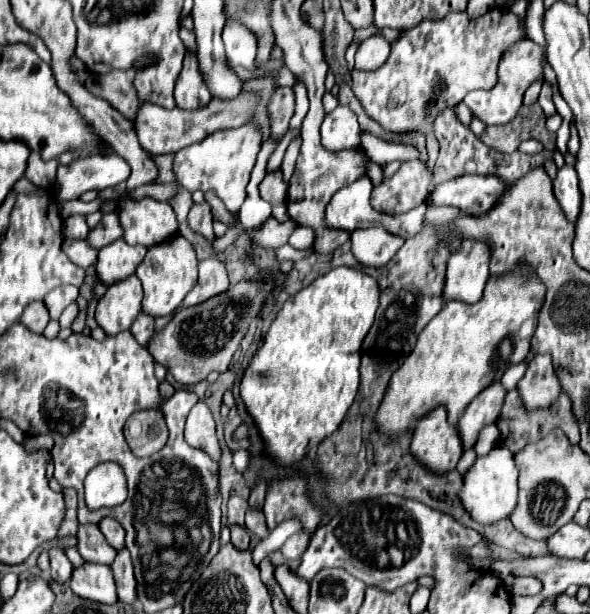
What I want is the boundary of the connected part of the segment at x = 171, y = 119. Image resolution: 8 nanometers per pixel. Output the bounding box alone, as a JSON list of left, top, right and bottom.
[135,95,257,155]

